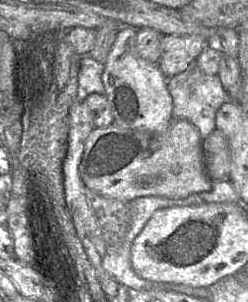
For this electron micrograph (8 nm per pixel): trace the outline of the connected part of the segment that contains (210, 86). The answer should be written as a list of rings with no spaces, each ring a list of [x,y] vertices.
[[[192,63],[185,71],[167,80],[167,88],[173,100],[173,119],[185,119],[191,122],[204,140],[216,129],[216,113],[227,102],[232,101],[224,90],[218,75],[206,75]]]

